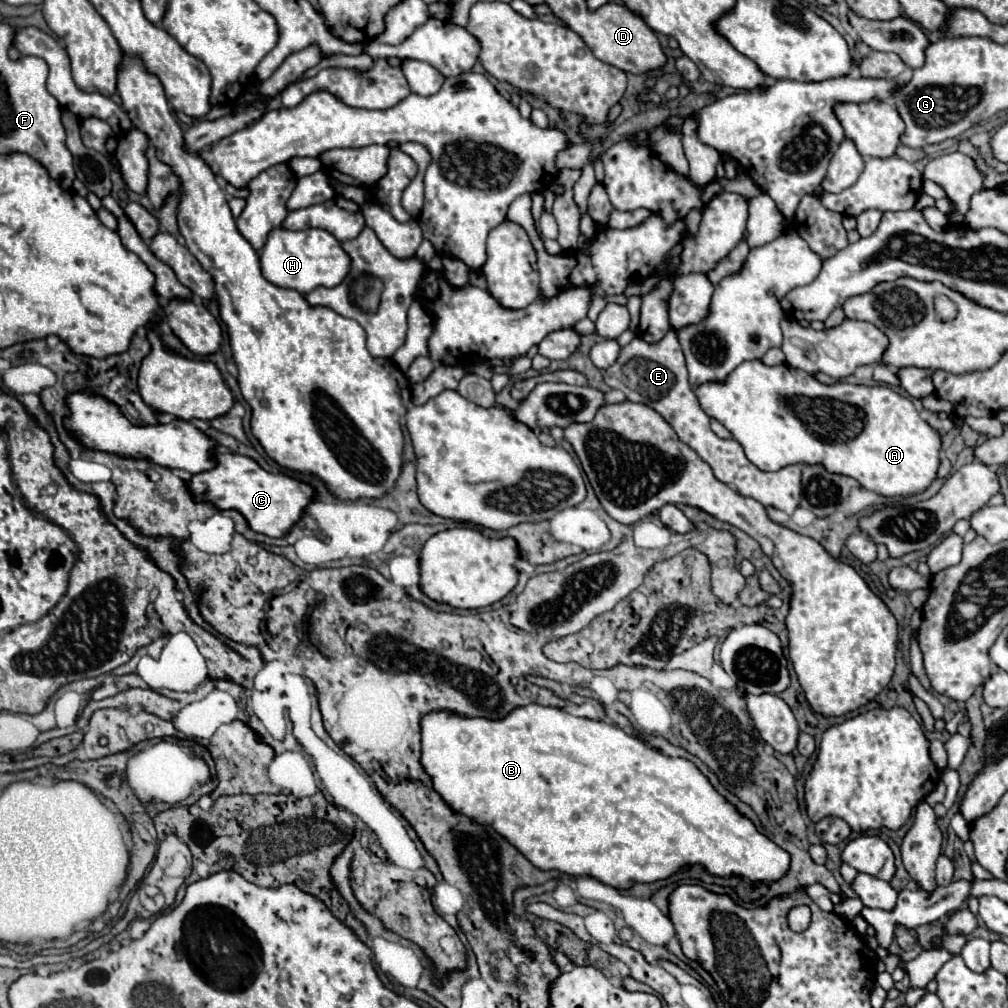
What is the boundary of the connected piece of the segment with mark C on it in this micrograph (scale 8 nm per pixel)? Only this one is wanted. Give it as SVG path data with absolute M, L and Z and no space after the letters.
M214 453L214 467L210 471L192 475L188 489L196 501L208 501L220 511L234 509L244 515L248 527L268 537L282 537L300 519L304 507L314 499L314 489L288 475L264 471L254 459L238 453Z

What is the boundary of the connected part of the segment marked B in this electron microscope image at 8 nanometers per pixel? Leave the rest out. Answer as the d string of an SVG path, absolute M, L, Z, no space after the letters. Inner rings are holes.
M524 705L520 709L512 709L508 717L500 721L492 721L486 717L464 717L460 713L452 713L448 709L442 711L430 711L420 719L420 735L422 735L422 757L420 765L422 769L432 777L432 787L456 813L464 813L466 817L472 817L472 821L480 821L482 825L492 825L496 833L500 833L510 845L516 845L532 865L544 871L560 871L566 875L588 875L604 885L610 885L614 889L628 889L634 883L652 883L658 879L666 879L684 865L702 865L706 871L728 877L728 875L740 875L752 883L770 883L786 875L790 865L790 855L780 849L776 843L772 843L768 837L756 831L752 821L742 817L722 795L716 793L716 789L710 785L710 781L686 759L680 757L668 757L652 749L648 743L644 743L638 737L630 737L624 731L612 727L604 721L592 721L584 717L574 717L558 707L542 707L542 705Z

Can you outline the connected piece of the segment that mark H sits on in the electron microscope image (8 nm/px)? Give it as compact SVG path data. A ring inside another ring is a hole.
M274 229L268 235L268 241L260 253L264 277L284 289L296 289L302 295L310 293L316 287L336 287L348 275L350 257L344 253L342 243L324 229L304 229L304 231L286 231Z

